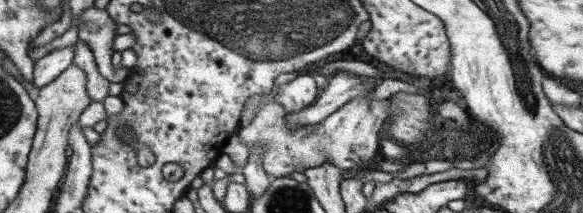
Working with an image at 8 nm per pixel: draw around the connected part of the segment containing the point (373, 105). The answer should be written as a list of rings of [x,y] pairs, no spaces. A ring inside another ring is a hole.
[[[368,91],[346,102],[319,124],[306,125],[304,129],[290,131],[286,130],[282,106],[268,102],[260,108],[248,126],[237,130],[237,140],[247,148],[248,153],[254,146],[262,145],[265,148],[260,162],[264,174],[269,179],[292,177],[308,168],[322,166],[324,162],[336,166],[342,172],[354,172],[372,166],[379,159],[378,132],[386,119],[386,111],[388,99],[372,98],[372,91]]]

